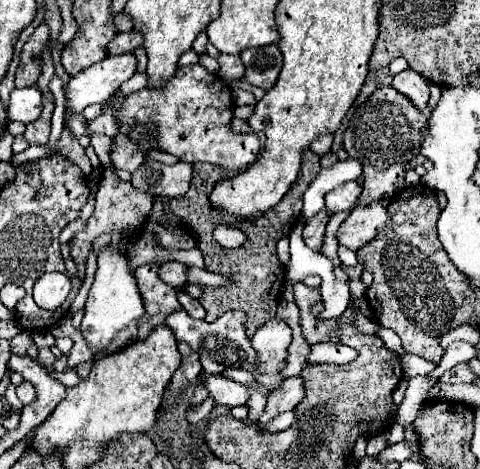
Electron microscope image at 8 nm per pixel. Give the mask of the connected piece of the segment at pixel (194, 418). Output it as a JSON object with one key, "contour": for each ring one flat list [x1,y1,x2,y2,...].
{"contour":[[209,396,203,404,197,404,197,406,189,408,189,412,187,412,187,414,189,414,189,416,187,416,187,420,189,420,189,422,193,422,193,424,197,424,199,420,207,418,215,406,217,406,217,404,215,404,215,400]]}

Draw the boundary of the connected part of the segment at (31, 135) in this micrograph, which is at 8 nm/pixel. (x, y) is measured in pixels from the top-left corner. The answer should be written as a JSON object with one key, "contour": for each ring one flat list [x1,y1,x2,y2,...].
{"contour":[[43,96,43,112,39,116,39,120,27,124,25,130,25,140,29,144,45,144,49,138,49,122,51,122,51,114,53,114,53,96]]}

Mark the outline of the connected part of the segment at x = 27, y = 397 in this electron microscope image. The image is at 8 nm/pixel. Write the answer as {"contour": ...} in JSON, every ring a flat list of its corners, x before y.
{"contour":[[25,380,17,386,17,396,23,404,29,404,35,398,35,388,31,388,31,384,27,384]]}

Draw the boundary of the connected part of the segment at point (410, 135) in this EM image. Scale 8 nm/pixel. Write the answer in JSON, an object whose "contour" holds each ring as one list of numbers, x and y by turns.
{"contour":[[379,88,361,108,355,110,355,114,351,116,349,120,349,126,345,130,345,150,351,158,359,160,361,166,363,166,363,178,365,178,365,186,363,186,363,194,361,198,357,200,357,204,347,211,338,212,332,215,330,218,325,232,325,239,321,249,322,254,325,254,327,258,335,262,335,266,341,266,341,261,339,260,337,250,338,250,338,240,336,233,339,229,341,223,347,218,347,216,352,212,352,210,363,204,363,200,371,200,371,196,375,198,383,198,383,196,395,196,399,194,403,188,405,188,405,172,407,172,407,162,411,162,415,156,419,156,419,146,423,142,423,130,429,126,427,122,427,116,415,108,415,104,411,104,411,100,407,100,407,96,399,94,395,88]]}

